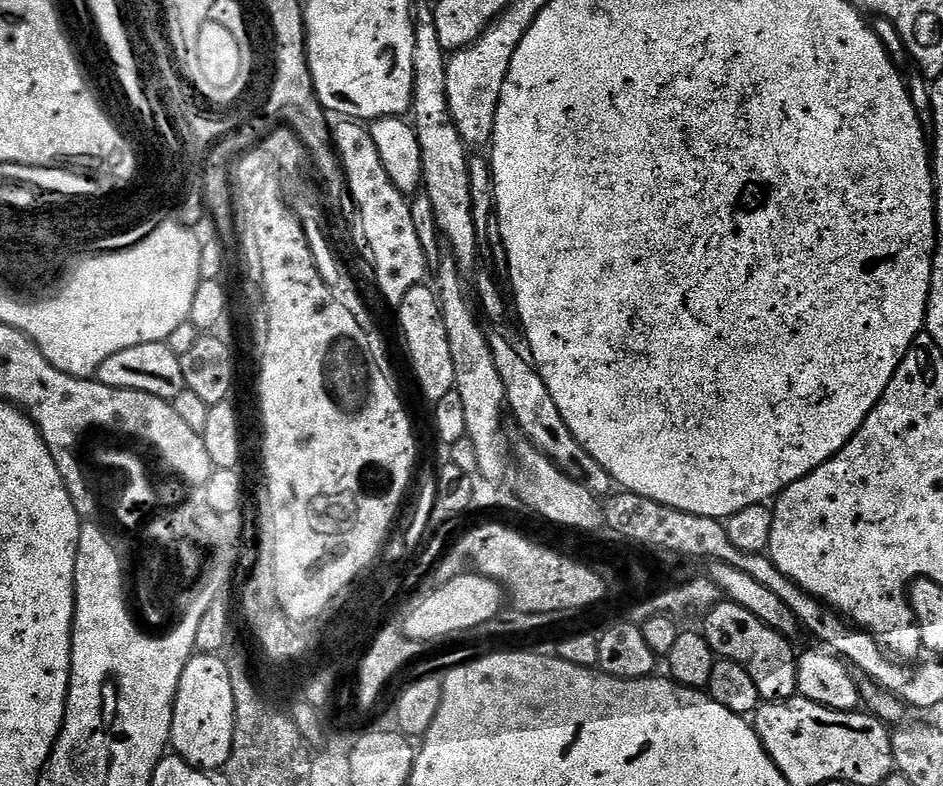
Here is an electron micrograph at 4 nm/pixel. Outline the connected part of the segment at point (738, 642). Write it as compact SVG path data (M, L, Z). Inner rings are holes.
M721 602L715 604L703 617L702 635L717 657L733 660L744 667L758 686L761 701L791 700L797 695L796 661L797 649L792 649L793 641L780 632L775 632L762 618L750 614L740 604Z

